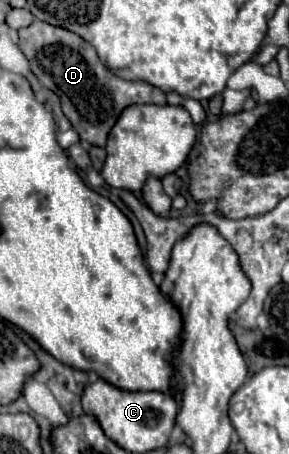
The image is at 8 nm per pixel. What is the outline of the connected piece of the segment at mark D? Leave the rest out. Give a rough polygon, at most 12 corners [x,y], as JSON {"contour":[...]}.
{"contour":[[33,21],[17,47],[79,137],[105,147],[165,93],[109,71],[79,35]]}

